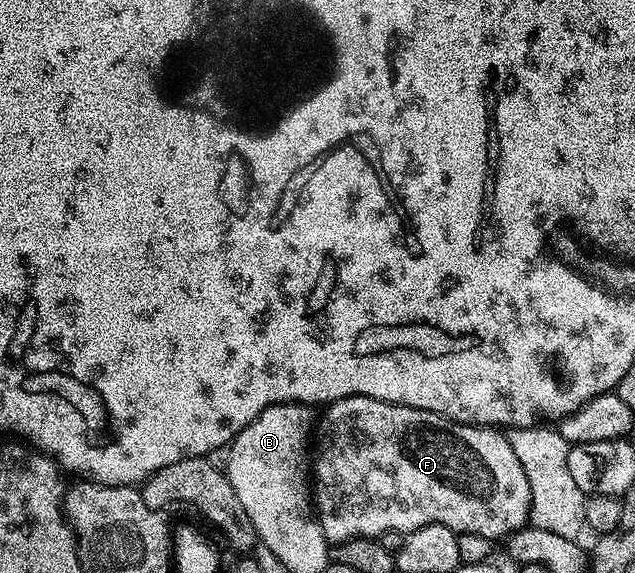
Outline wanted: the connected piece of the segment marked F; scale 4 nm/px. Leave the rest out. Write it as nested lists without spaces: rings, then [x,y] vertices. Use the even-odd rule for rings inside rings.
[[[368,396],[341,398],[329,403],[325,410],[326,415],[321,415],[316,426],[312,501],[327,543],[353,538],[381,539],[386,536],[382,534],[390,533],[405,536],[428,524],[444,524],[455,532],[476,532],[476,536],[505,540],[529,523],[528,476],[524,476],[510,439],[501,429],[465,426],[420,408],[393,406]]]

